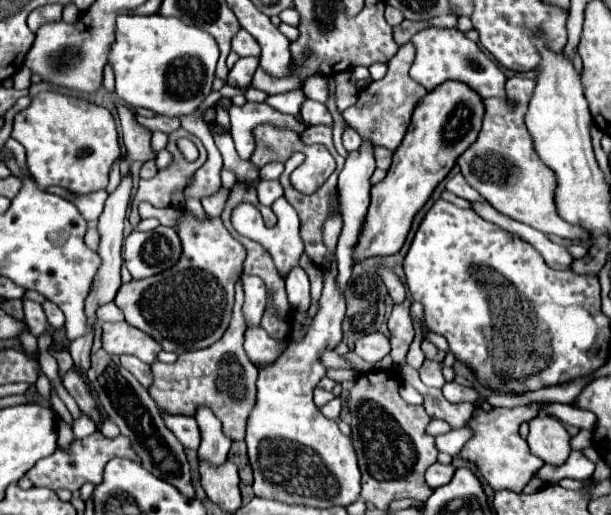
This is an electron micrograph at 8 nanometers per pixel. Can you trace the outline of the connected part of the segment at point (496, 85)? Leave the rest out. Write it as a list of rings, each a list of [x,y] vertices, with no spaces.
[[[425,28],[413,36],[413,46],[417,50],[415,62],[411,66],[411,76],[419,84],[423,84],[427,90],[433,90],[445,80],[459,80],[469,84],[473,90],[481,92],[481,96],[503,96],[505,94],[505,74],[497,68],[495,62],[491,62],[483,50],[465,38],[457,30],[441,30],[441,28]]]

